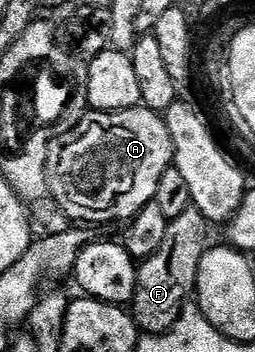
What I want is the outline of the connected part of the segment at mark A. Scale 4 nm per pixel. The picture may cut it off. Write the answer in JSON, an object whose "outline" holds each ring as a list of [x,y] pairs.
{"outline":[[[139,107],[115,113],[87,111],[76,128],[56,137],[47,152],[46,183],[53,203],[67,218],[86,227],[110,225],[113,221],[129,223],[149,201],[154,200],[156,187],[164,171],[174,165],[174,144],[163,114]]]}

